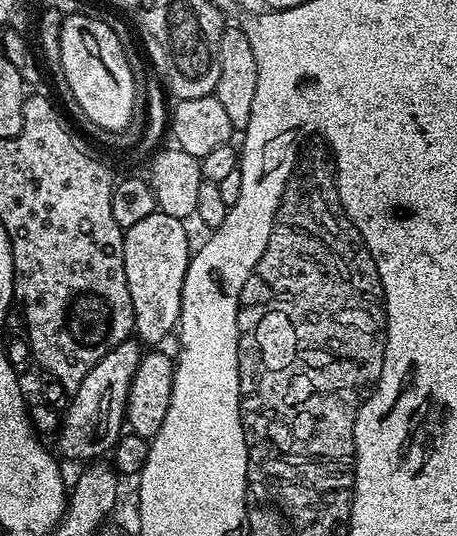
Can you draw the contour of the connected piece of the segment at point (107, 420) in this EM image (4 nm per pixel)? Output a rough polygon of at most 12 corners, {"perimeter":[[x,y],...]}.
{"perimeter":[[143,346],[104,355],[69,398],[57,452],[105,458],[126,425]]}

